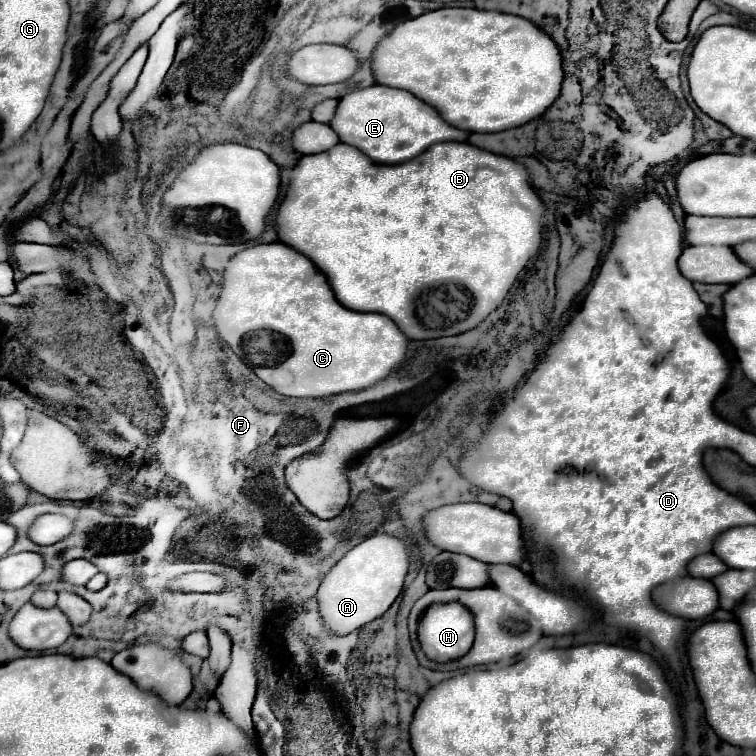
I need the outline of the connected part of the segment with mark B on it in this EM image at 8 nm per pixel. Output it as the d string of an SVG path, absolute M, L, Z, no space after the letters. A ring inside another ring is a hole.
M458 141L436 143L432 145L432 149L426 149L420 157L414 157L412 161L400 163L400 165L374 163L368 155L360 153L360 149L338 143L334 149L328 149L324 153L304 155L300 163L294 167L294 175L290 179L286 199L282 201L280 211L278 211L276 231L282 243L294 247L296 251L304 253L316 263L316 267L328 277L336 293L336 299L342 305L354 311L384 313L392 317L398 323L398 327L412 339L434 339L434 337L444 337L444 335L460 335L460 333L474 329L506 299L518 275L540 255L540 249L544 245L544 223L542 223L544 213L546 213L544 201L540 199L534 185L530 183L530 173L522 163L504 155L484 151L470 143L458 143ZM442 285L456 285L456 293L446 287L442 289Z

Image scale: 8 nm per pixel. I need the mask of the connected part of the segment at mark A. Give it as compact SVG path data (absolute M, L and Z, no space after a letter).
M386 533L368 537L352 551L348 551L324 577L318 589L320 615L326 625L334 633L346 635L384 615L402 593L406 575L410 571L410 553L412 551L406 541Z

